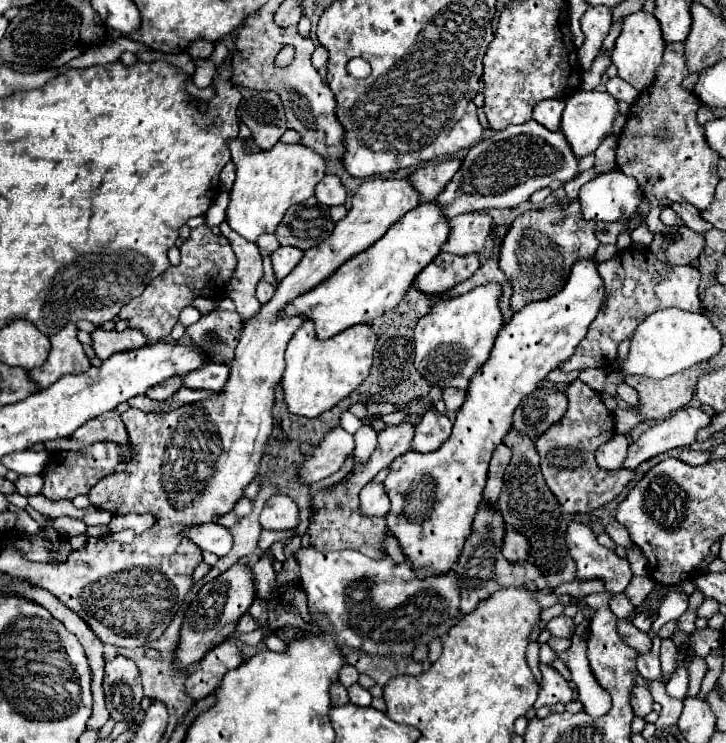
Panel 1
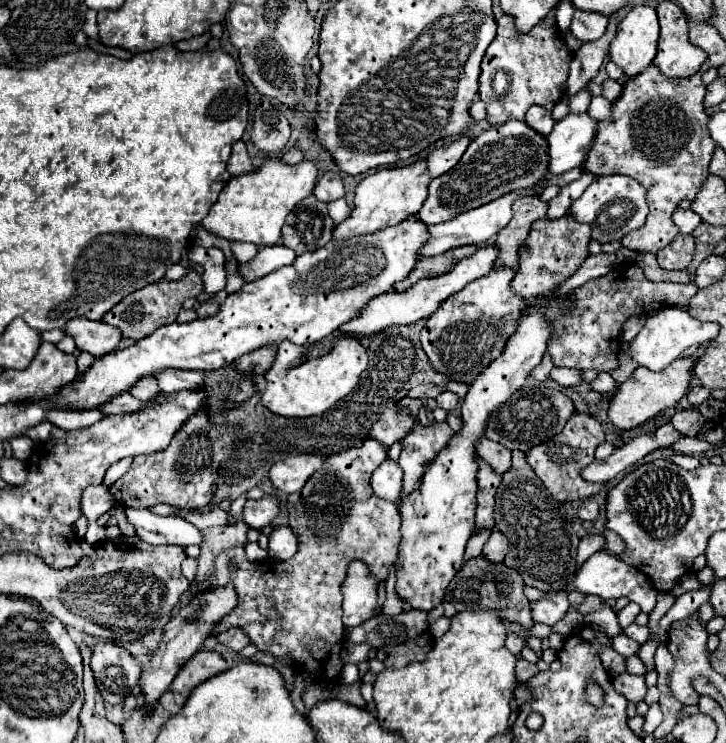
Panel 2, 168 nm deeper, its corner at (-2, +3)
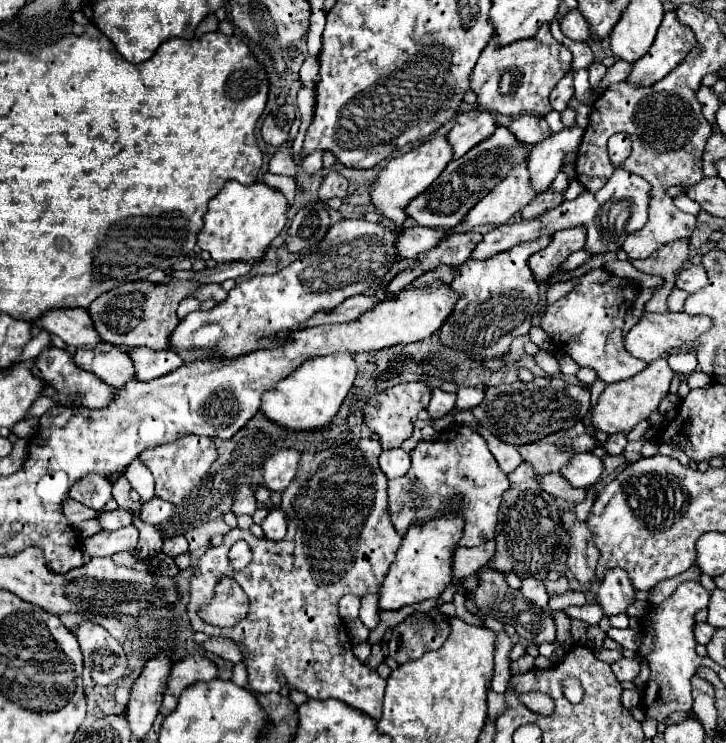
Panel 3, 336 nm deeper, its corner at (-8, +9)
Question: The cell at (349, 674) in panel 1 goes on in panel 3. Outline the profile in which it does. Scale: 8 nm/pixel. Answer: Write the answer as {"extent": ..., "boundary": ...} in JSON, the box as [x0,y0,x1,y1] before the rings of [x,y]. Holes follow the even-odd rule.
{"extent":[360,595,380,629],"boundary":[[[364,595],[364,597],[362,597],[360,621],[362,621],[368,629],[378,627],[380,615],[378,615],[378,597],[376,597],[376,595]]]}

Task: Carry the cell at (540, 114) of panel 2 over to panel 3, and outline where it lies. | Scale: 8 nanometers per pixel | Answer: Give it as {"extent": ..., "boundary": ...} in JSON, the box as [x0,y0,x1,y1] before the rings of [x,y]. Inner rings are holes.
{"extent":[508,115,552,145],"boundary":[[[520,115],[518,119],[514,119],[508,125],[508,129],[524,145],[536,145],[536,143],[540,143],[552,135],[548,123],[536,115]]]}

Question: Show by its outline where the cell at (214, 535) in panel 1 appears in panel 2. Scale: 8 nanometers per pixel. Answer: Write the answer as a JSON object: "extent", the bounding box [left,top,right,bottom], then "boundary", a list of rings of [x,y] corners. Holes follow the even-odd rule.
{"extent":[126,509,204,547],"boundary":[[[126,509],[126,515],[146,543],[188,547],[204,541],[202,531],[182,517],[160,517],[148,509]]]}

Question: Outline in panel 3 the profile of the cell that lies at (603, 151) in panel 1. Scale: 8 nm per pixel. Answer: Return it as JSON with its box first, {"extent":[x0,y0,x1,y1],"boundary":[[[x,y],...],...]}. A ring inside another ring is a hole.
{"extent":[440,237,550,361],"boundary":[[[540,237],[536,241],[524,241],[524,243],[518,243],[514,245],[512,249],[508,251],[502,251],[498,255],[492,255],[484,261],[478,261],[478,259],[468,259],[454,275],[454,281],[452,281],[452,289],[454,291],[460,291],[460,301],[456,303],[452,315],[446,319],[444,327],[440,329],[440,343],[450,347],[450,349],[456,349],[456,351],[462,351],[466,353],[468,357],[472,359],[482,359],[482,361],[488,361],[488,359],[494,359],[494,357],[500,357],[504,355],[508,349],[510,349],[510,343],[512,339],[524,335],[530,331],[530,321],[536,313],[536,305],[538,305],[538,283],[536,283],[536,277],[532,273],[532,269],[528,267],[528,257],[540,249],[544,249],[546,245],[550,243],[550,237]]]}

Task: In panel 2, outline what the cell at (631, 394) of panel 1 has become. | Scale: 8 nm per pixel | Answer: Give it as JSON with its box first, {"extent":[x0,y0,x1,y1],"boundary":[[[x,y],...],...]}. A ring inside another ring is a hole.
{"extent":[592,373,620,395],"boundary":[[[600,373],[592,383],[592,389],[594,391],[600,391],[600,393],[608,393],[608,395],[616,395],[618,393],[618,389],[620,389],[620,385],[612,379],[612,375],[610,373]]]}

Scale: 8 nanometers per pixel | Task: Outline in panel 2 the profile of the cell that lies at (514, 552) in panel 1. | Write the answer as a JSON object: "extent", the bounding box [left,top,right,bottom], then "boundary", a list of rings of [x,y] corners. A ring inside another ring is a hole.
{"extent":[482,531,510,563],"boundary":[[[494,531],[494,533],[490,535],[490,539],[488,539],[488,543],[484,545],[482,555],[488,557],[490,561],[502,563],[502,561],[506,559],[506,555],[508,555],[508,549],[510,549],[510,541],[506,539],[506,535]]]}

